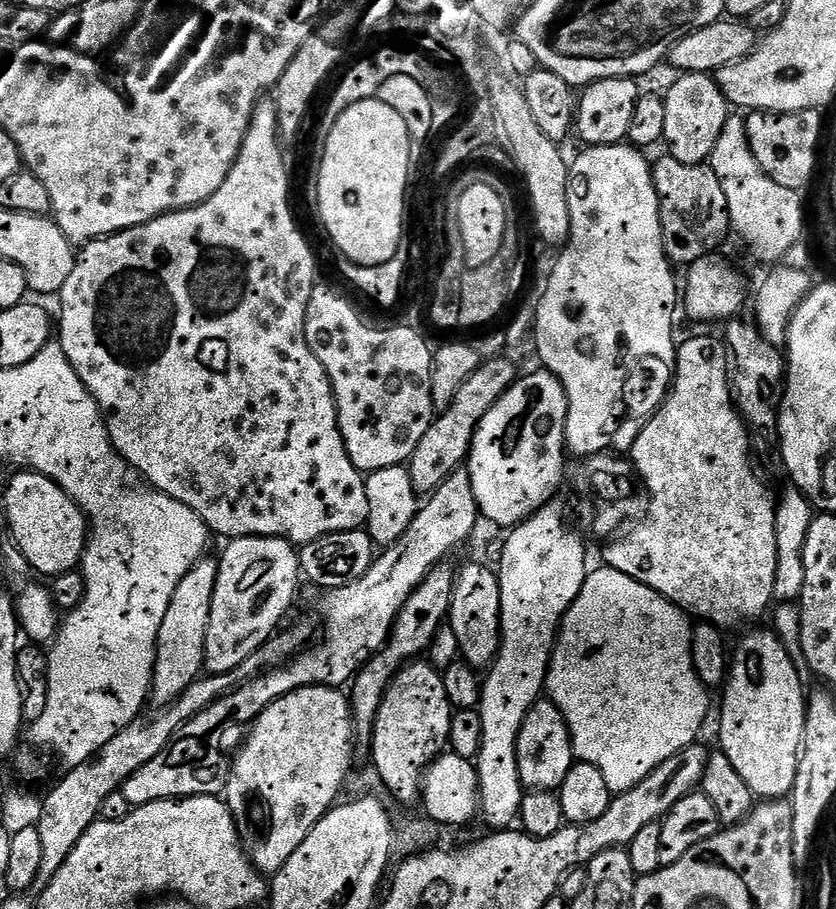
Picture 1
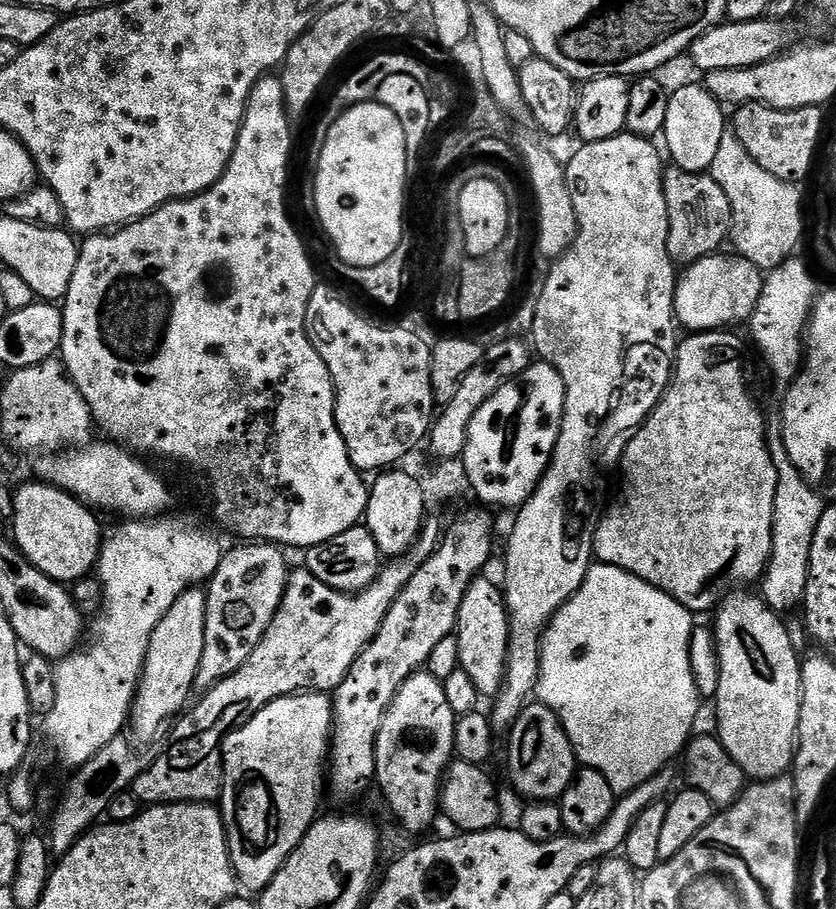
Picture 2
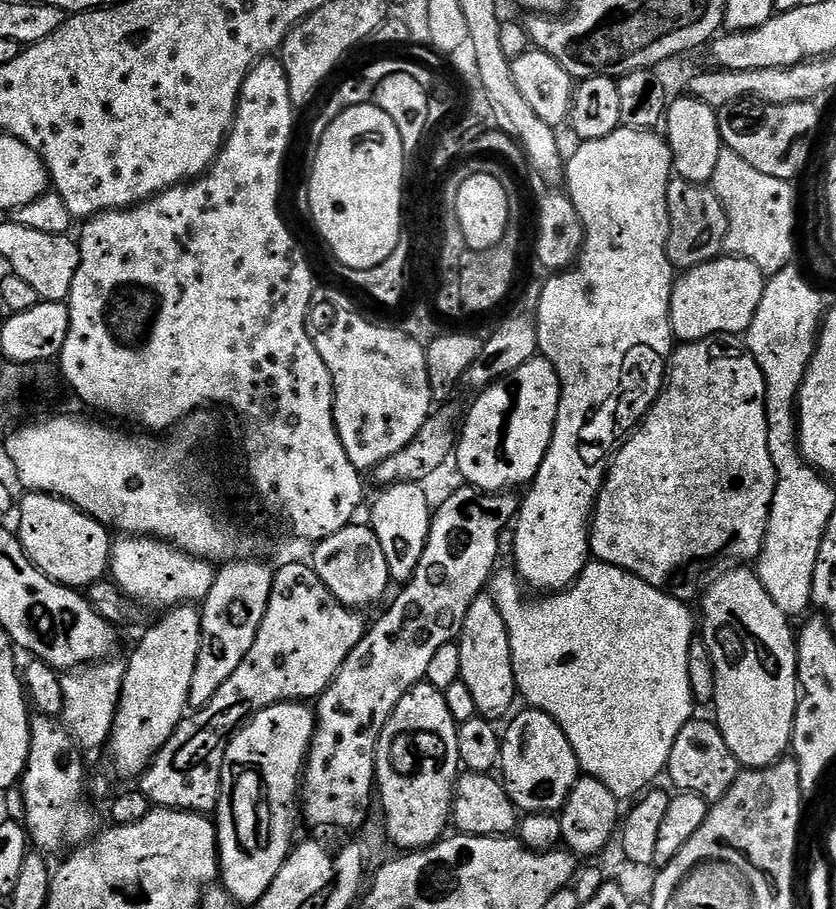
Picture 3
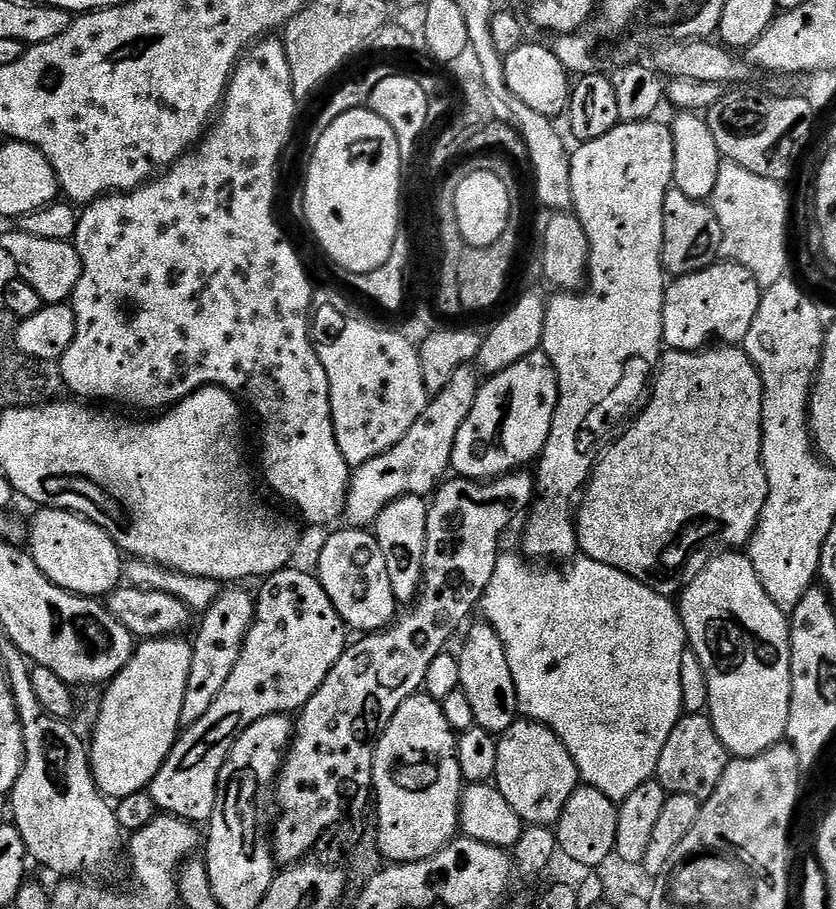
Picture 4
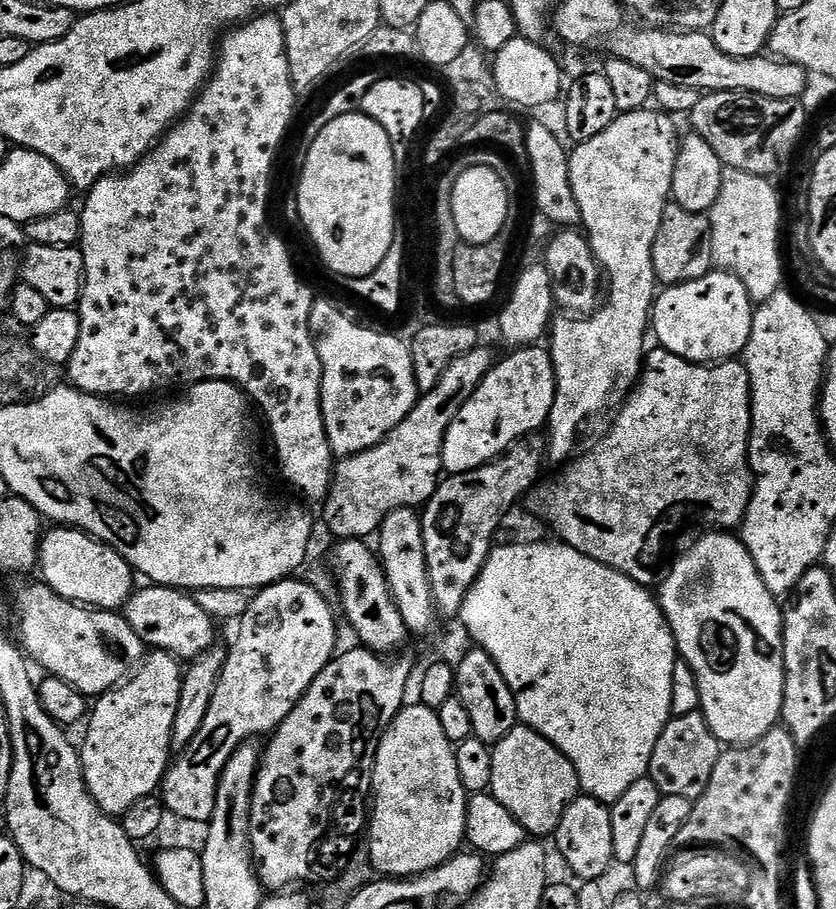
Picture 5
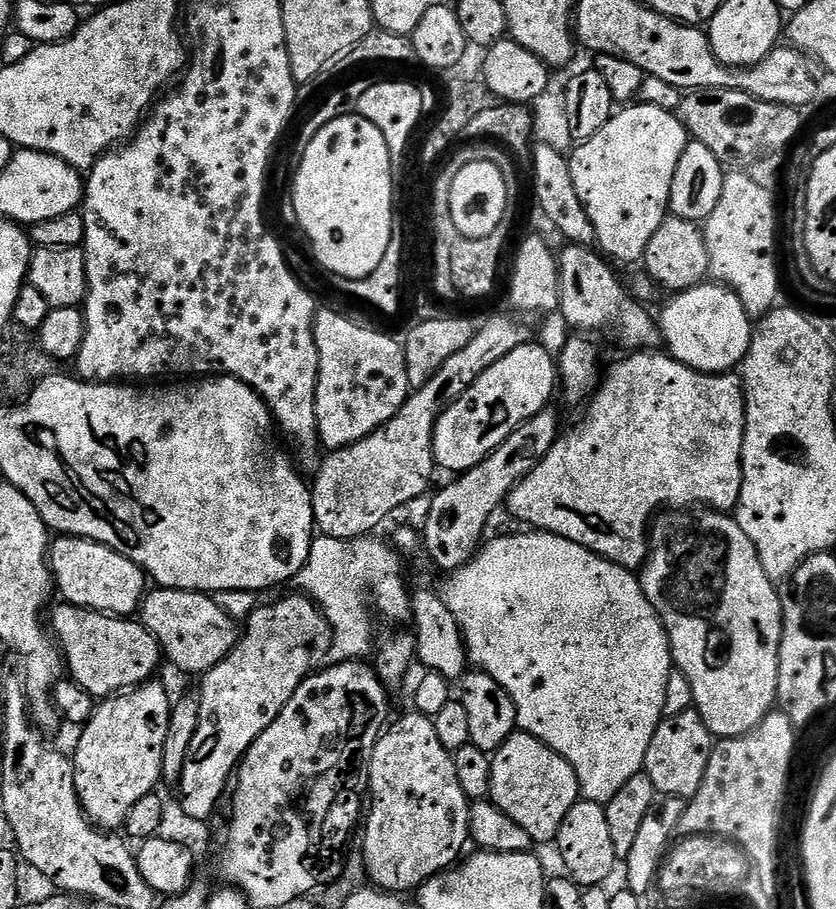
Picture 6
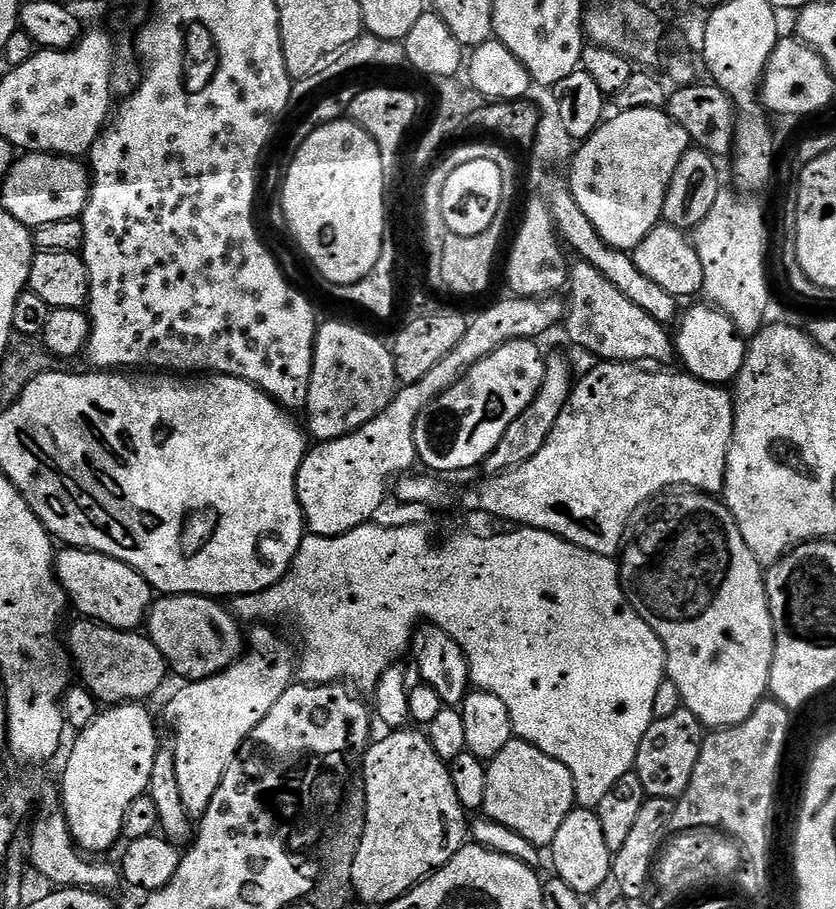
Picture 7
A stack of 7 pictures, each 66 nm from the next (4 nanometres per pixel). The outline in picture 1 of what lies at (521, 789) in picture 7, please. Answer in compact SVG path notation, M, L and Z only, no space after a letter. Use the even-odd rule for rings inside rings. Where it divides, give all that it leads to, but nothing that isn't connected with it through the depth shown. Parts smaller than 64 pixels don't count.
M550 698L537 700L536 705L528 712L518 738L518 766L525 789L559 789L573 763L572 734L562 710Z

